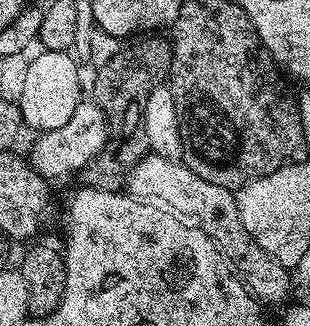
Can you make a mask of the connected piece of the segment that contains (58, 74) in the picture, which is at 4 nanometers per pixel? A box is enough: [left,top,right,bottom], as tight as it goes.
[18,49,82,131]

